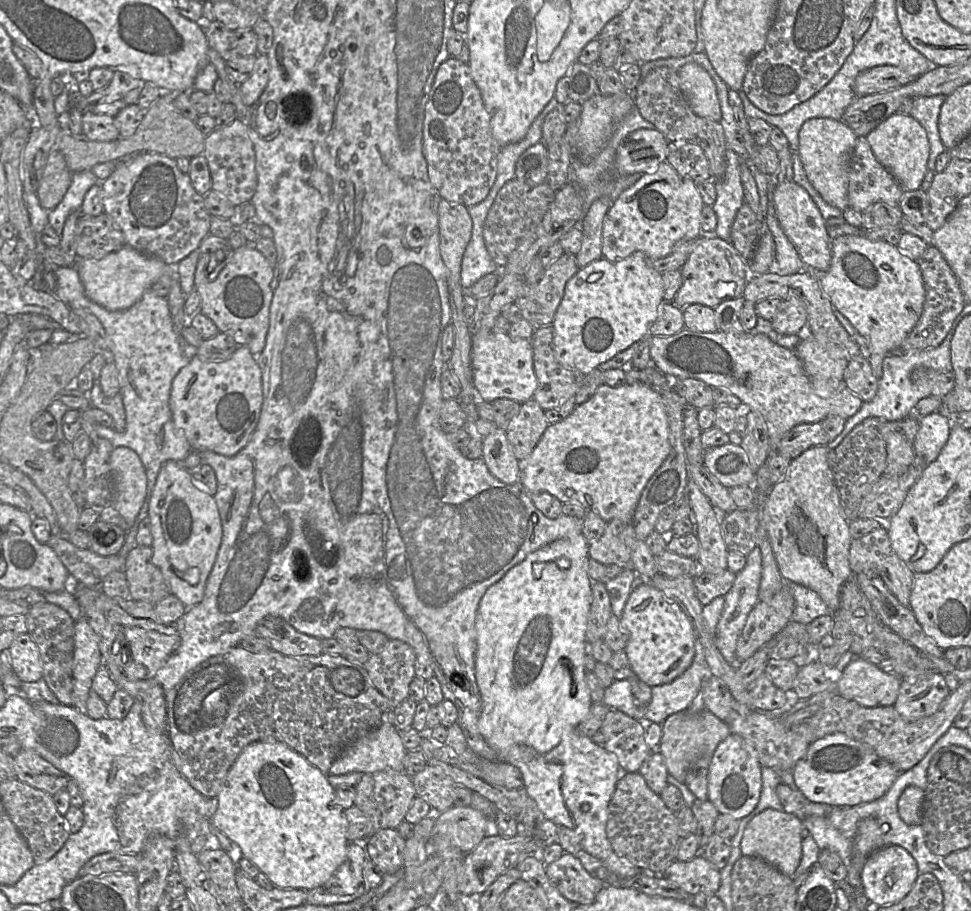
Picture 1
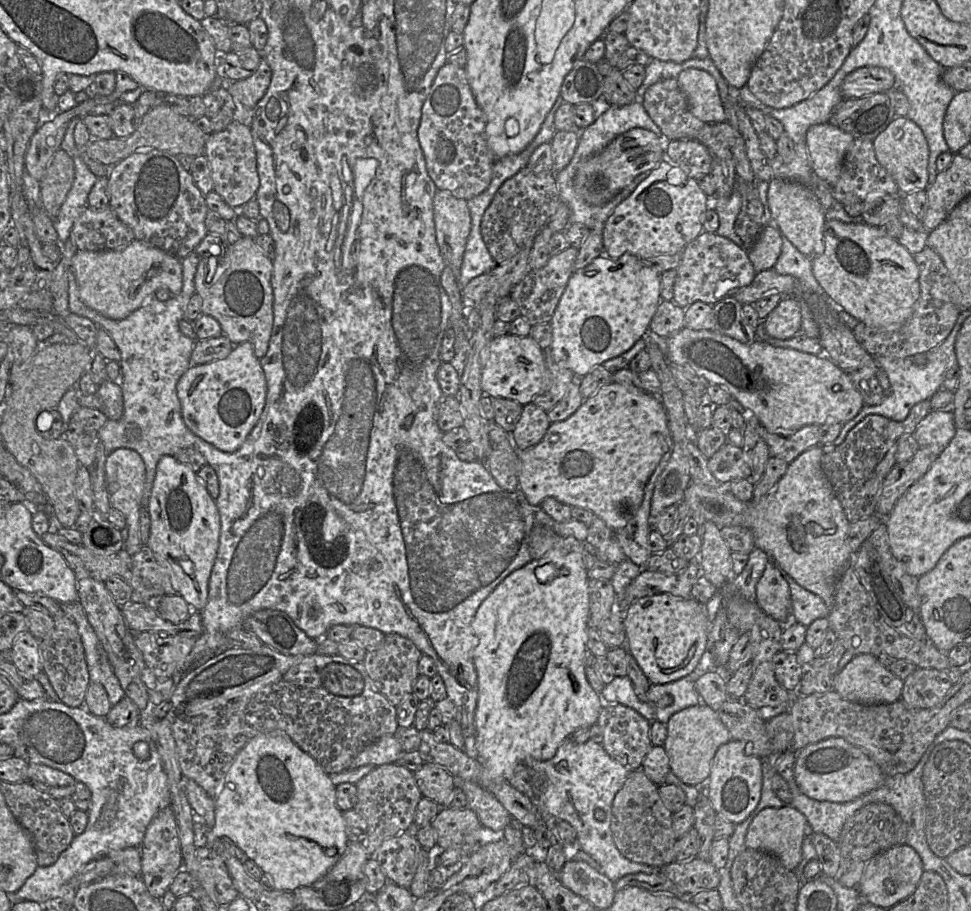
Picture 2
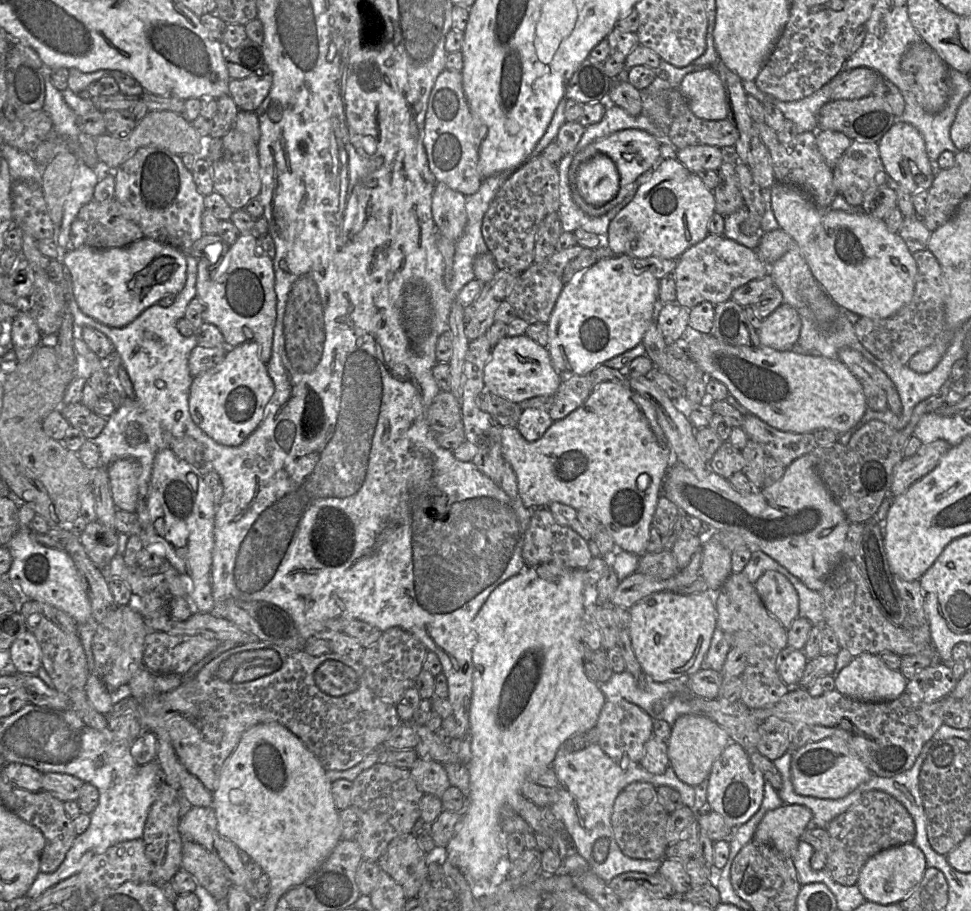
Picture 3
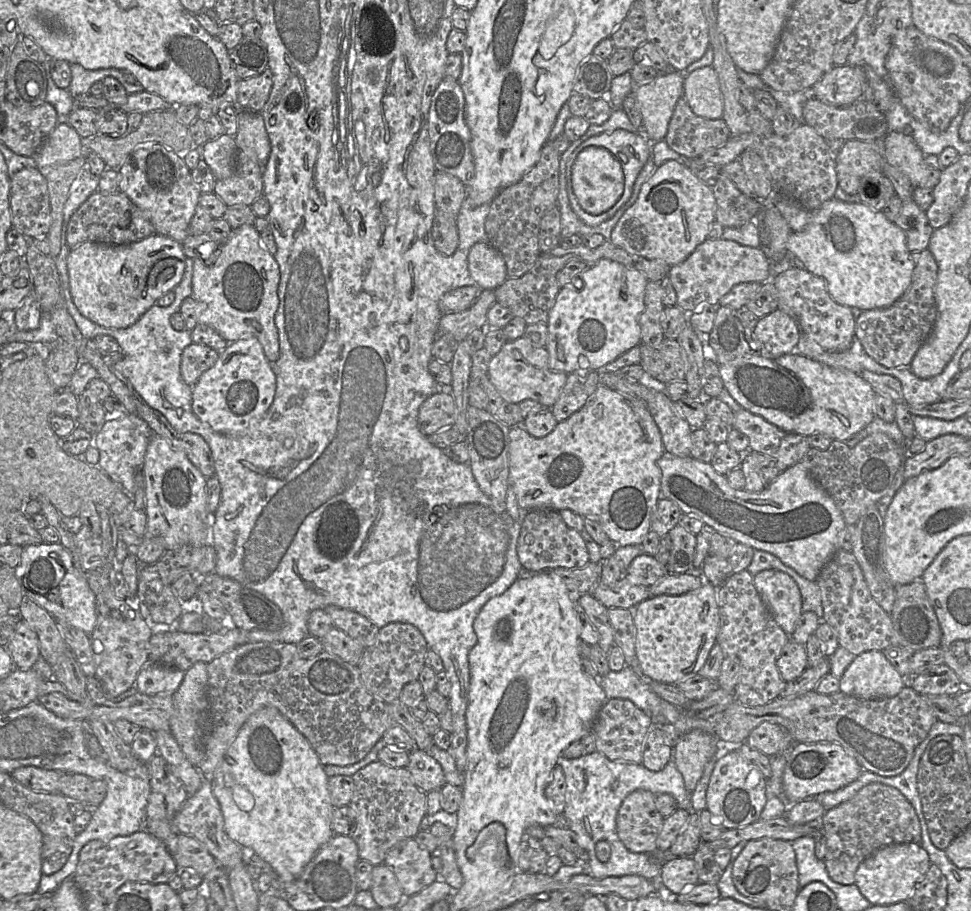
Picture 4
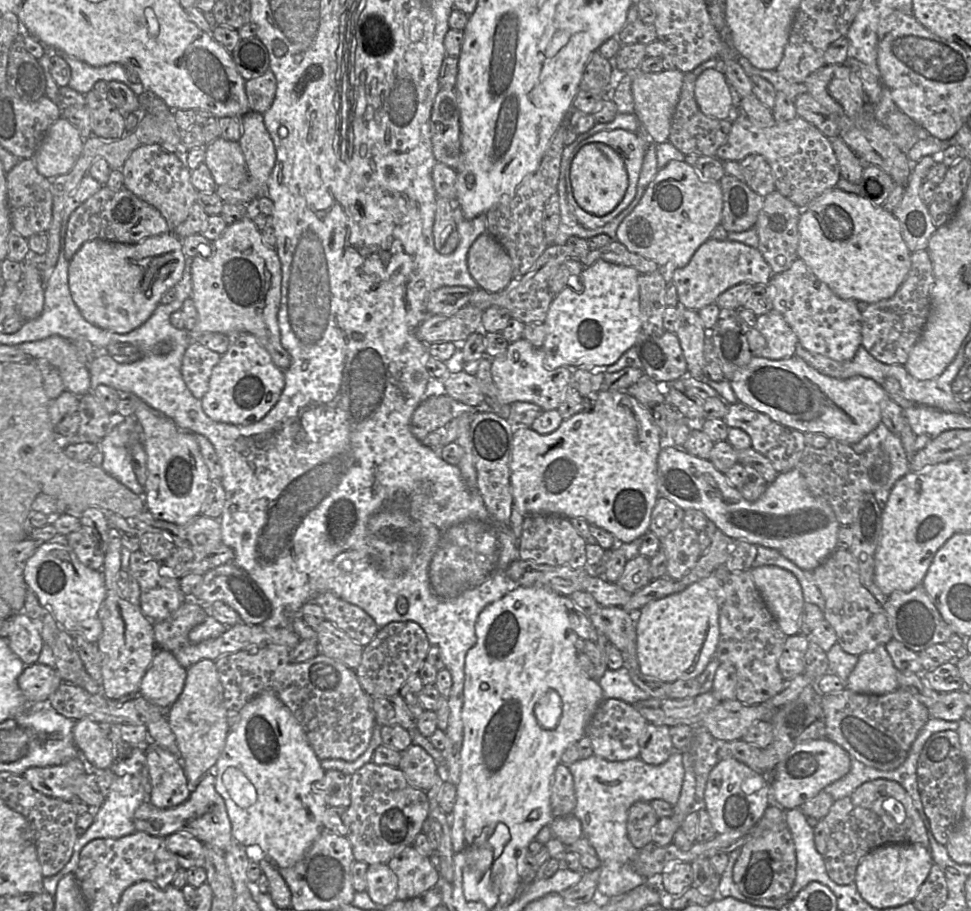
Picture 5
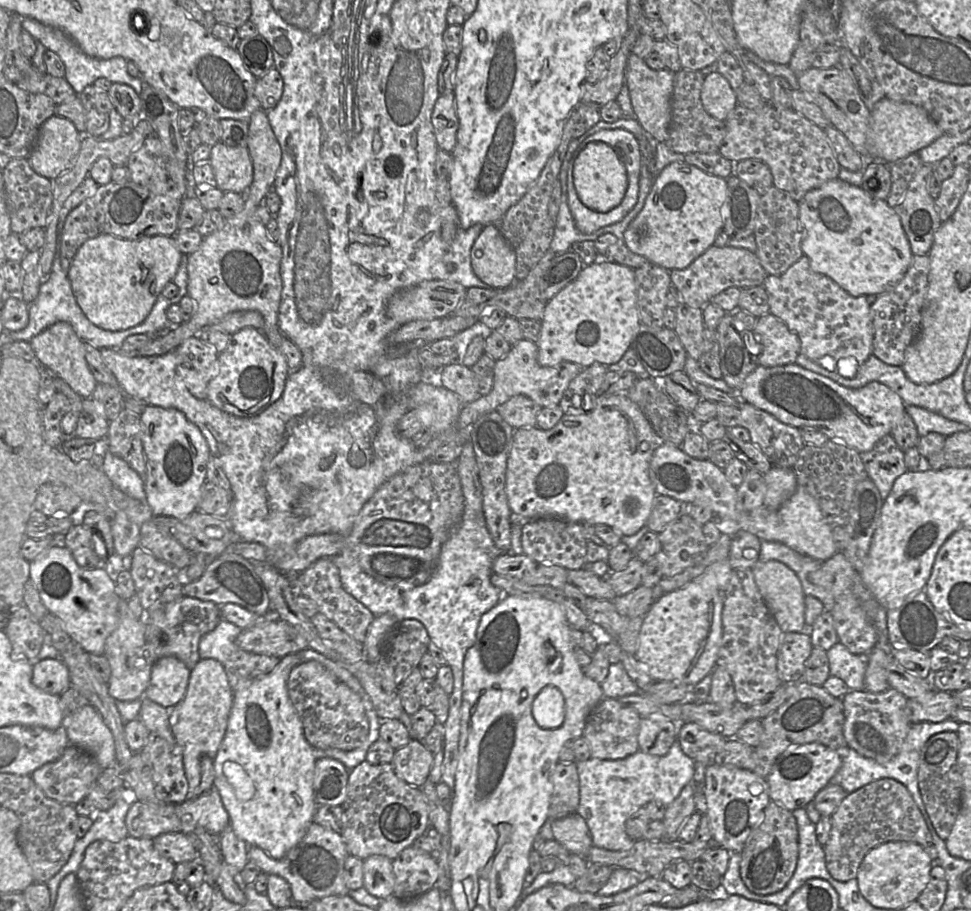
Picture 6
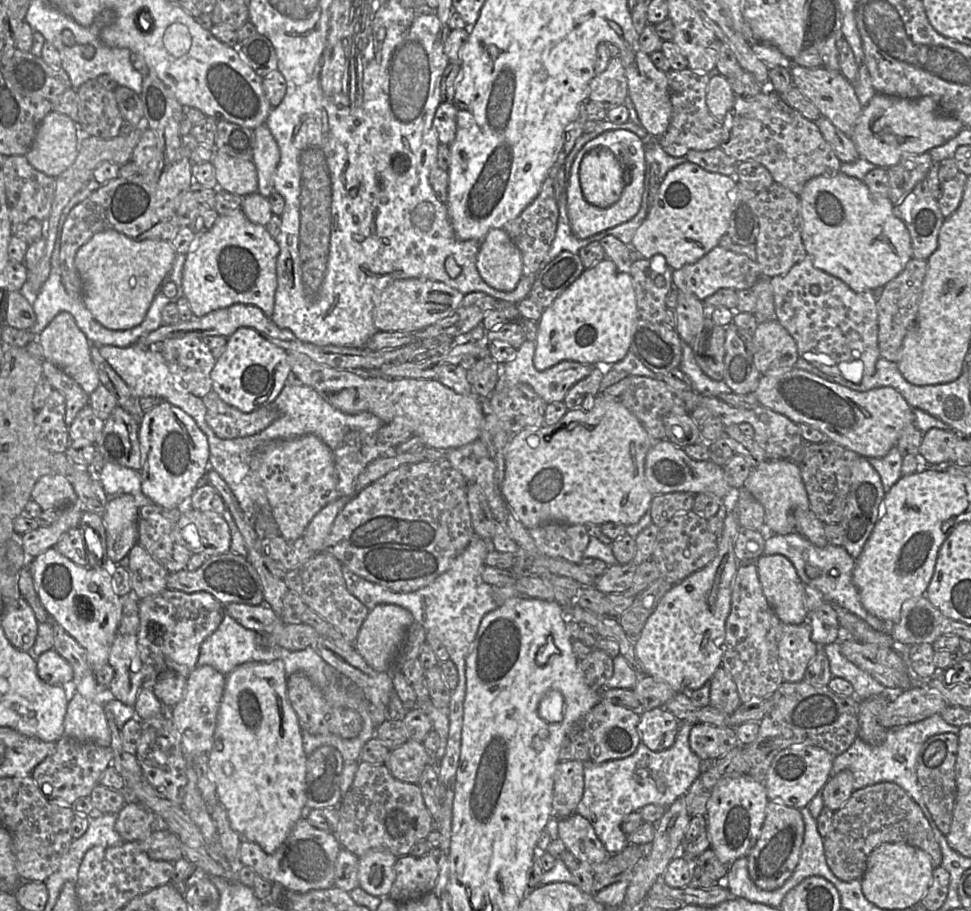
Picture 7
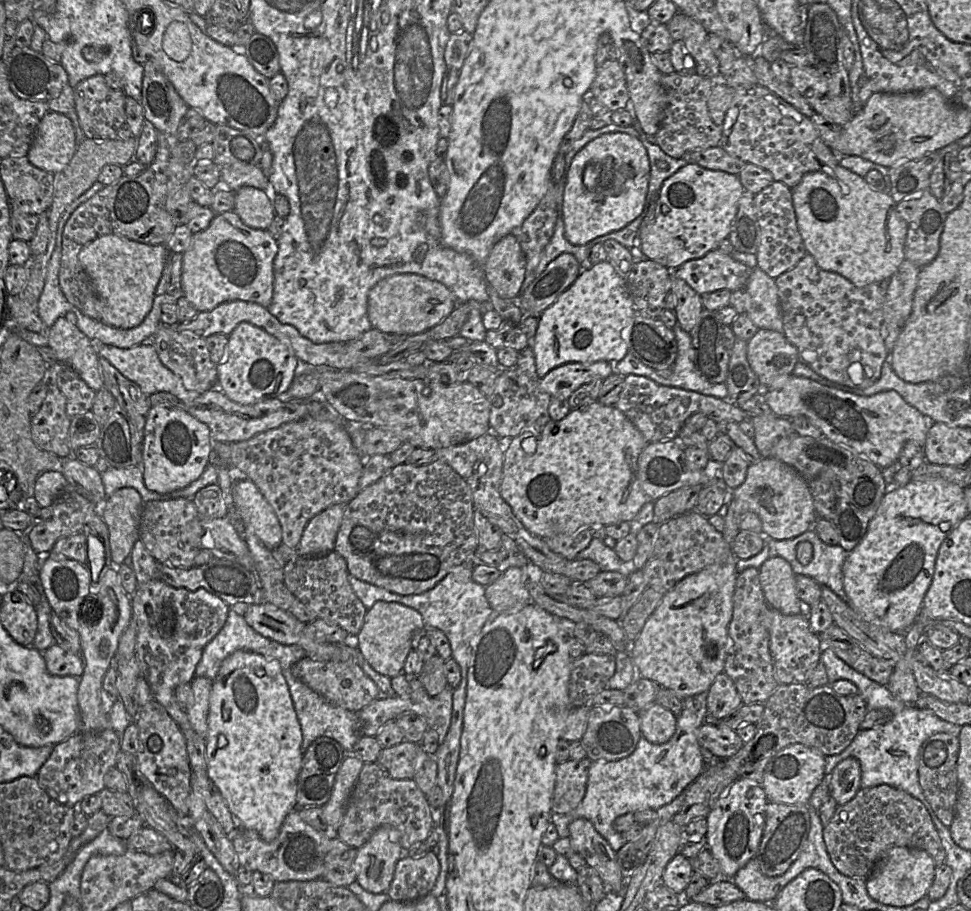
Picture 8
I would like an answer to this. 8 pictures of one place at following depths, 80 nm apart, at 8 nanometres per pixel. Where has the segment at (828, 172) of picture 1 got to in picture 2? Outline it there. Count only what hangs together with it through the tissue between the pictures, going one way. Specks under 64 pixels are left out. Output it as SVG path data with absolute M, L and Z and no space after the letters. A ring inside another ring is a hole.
M817 124L809 128L805 142L811 166L816 176L829 186L837 183L845 156L855 138L830 124Z

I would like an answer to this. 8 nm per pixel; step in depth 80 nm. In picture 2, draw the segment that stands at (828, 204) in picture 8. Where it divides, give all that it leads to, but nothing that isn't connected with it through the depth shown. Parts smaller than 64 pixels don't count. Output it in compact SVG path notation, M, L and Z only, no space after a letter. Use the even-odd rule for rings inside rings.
M830 220L825 224L824 243L824 253L811 259L812 271L832 301L859 322L871 327L902 324L910 317L920 296L920 271L913 255L898 240L887 236L879 226ZM775 224L767 225L756 243L749 249L749 259L757 273L772 270L778 261L783 246L783 237Z

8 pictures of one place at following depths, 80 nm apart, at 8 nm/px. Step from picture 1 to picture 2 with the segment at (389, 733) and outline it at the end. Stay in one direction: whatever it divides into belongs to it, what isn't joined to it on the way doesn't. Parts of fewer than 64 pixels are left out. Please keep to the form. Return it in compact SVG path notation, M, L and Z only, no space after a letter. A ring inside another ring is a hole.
M385 735L361 751L351 762L349 770L364 765L377 767L384 764L395 764L402 752L401 744L394 735Z

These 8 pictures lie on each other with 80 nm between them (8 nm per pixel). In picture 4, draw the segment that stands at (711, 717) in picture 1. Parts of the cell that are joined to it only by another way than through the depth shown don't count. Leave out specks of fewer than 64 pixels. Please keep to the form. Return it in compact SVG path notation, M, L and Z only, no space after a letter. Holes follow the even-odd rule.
M700 729L681 735L673 747L673 761L681 772L686 789L692 793L703 775L706 764L723 751L723 744Z

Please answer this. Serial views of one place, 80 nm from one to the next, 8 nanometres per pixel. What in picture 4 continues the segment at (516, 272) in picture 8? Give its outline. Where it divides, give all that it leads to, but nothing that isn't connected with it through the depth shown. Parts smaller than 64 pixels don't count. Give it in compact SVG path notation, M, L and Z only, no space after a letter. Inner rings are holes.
M488 241L472 246L468 265L472 278L481 290L495 290L508 279L504 258Z

